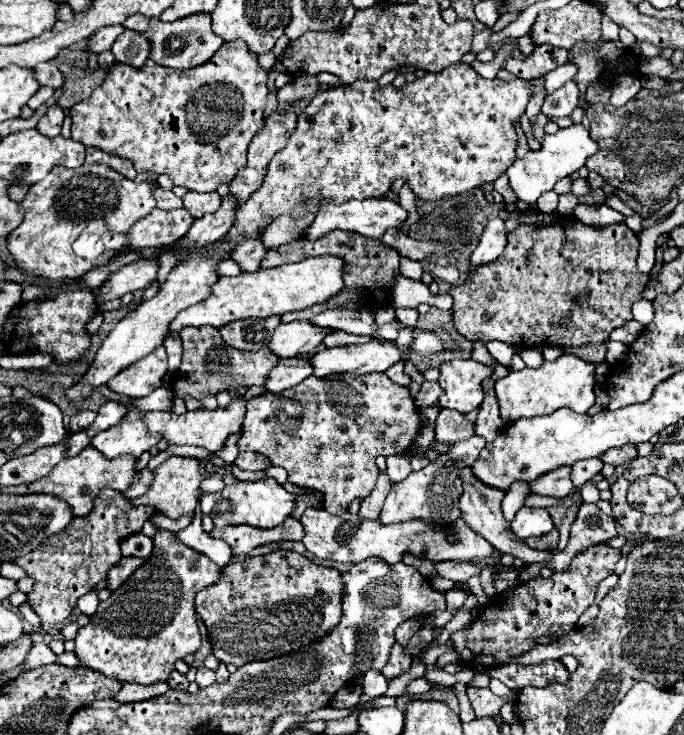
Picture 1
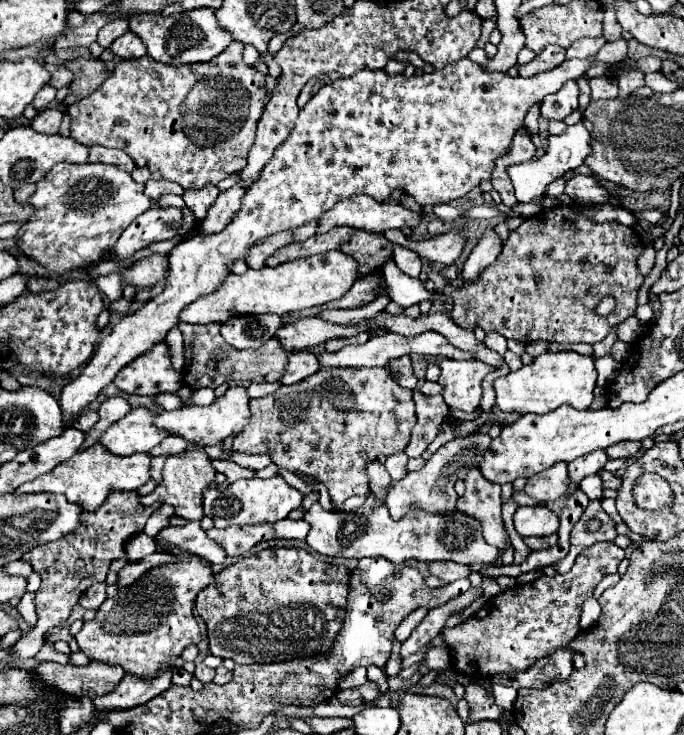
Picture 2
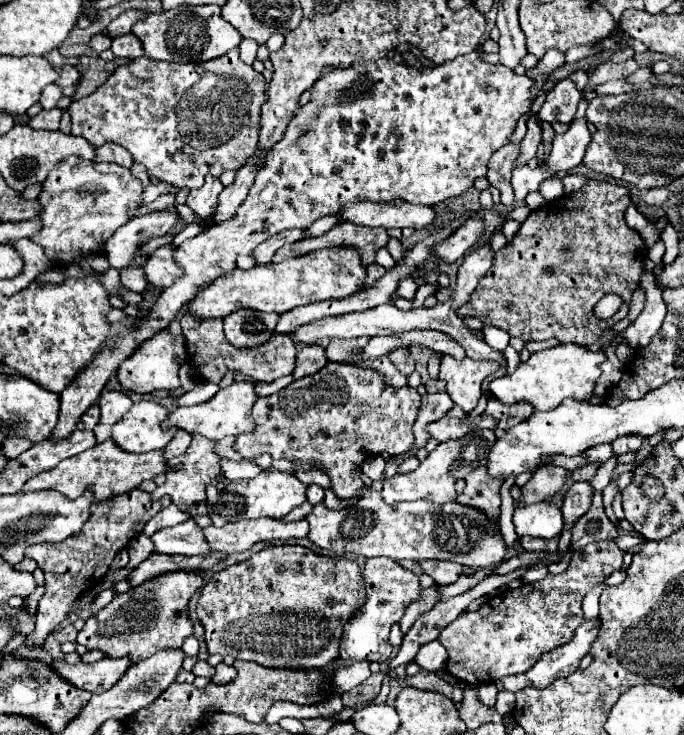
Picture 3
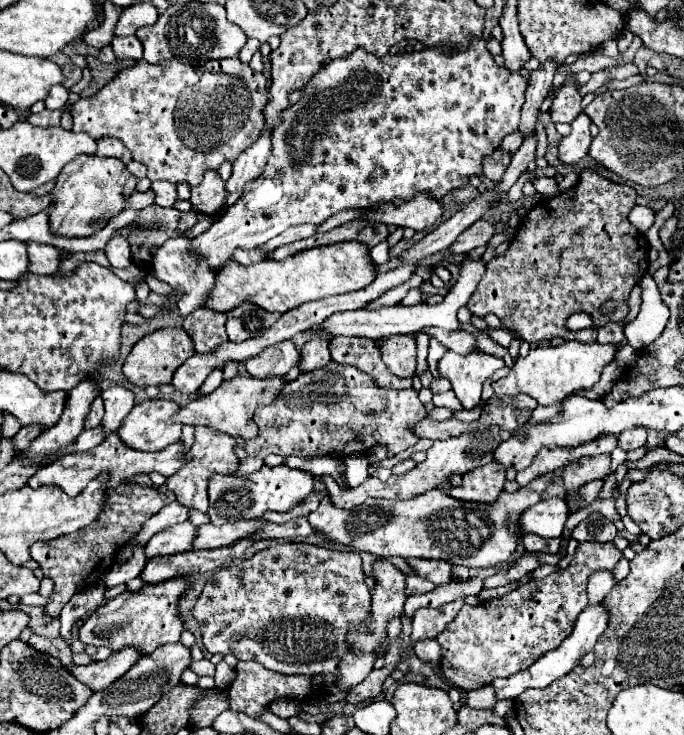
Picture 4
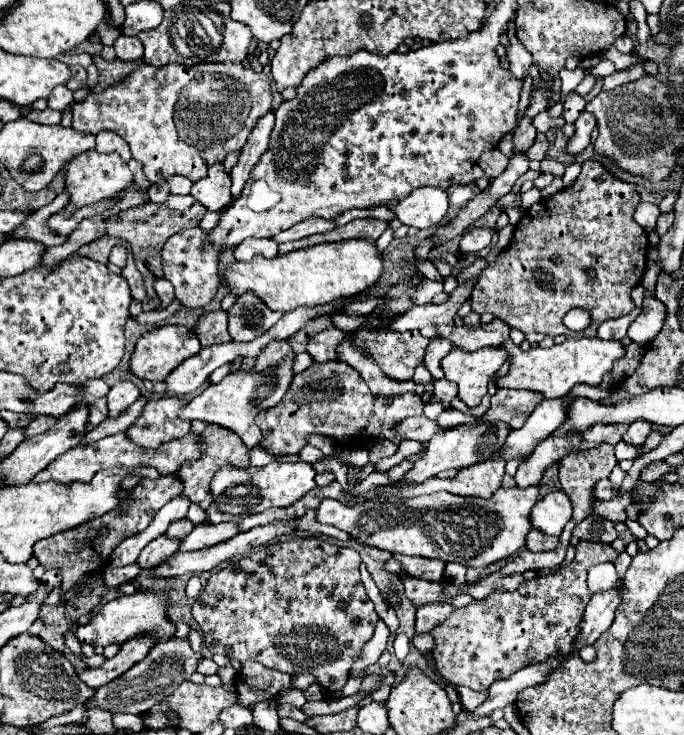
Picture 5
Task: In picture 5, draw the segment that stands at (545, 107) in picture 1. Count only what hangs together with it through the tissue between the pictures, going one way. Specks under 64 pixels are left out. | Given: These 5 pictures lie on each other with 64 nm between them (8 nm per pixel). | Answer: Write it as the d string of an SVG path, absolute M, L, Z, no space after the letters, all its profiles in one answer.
M572 90L572 92L564 98L562 104L564 104L564 110L562 110L560 116L562 116L566 122L576 122L578 116L584 112L584 106L586 106L584 98L578 96L576 90Z

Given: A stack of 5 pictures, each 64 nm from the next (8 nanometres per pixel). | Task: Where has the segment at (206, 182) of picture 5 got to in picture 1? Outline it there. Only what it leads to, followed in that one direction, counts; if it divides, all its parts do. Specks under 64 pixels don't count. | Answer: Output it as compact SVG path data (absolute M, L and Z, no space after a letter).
M188 192L184 198L184 208L190 210L190 214L194 218L200 218L208 212L216 212L220 208L220 196L218 192L208 192L208 194L200 194L200 192Z

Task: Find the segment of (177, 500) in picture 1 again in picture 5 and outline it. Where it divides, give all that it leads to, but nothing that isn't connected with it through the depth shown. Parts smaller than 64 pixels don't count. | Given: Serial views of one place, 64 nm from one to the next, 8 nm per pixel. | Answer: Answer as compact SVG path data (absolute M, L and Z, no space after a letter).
M206 424L204 432L200 434L200 446L202 446L202 456L198 460L190 460L184 462L178 470L178 478L182 482L182 496L188 498L192 504L198 504L202 510L206 510L212 504L212 496L210 496L210 480L212 476L222 468L222 466L234 466L234 468L242 468L248 466L248 448L244 446L244 442L230 430L220 428L216 424Z

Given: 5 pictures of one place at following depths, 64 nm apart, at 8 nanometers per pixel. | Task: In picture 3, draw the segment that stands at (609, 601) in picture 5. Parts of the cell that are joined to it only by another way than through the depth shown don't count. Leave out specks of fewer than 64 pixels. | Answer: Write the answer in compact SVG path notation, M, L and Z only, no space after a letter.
M584 620L582 626L576 630L572 642L556 648L554 652L544 654L534 664L534 668L530 668L528 672L520 674L520 676L506 676L504 680L494 680L498 690L504 688L504 690L518 692L518 690L528 688L528 686L546 688L556 678L570 676L578 668L582 656L588 654L590 644L596 638L598 630L600 630L600 620L592 620L592 622Z

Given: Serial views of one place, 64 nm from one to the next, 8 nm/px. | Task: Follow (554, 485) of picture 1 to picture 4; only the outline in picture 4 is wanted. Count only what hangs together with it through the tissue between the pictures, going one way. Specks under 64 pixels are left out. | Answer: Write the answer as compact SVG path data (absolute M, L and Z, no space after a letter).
M552 472L538 476L514 494L502 492L496 504L462 502L442 494L440 490L432 490L412 500L370 498L352 510L340 510L330 502L328 496L324 496L320 500L320 506L308 514L308 520L320 536L340 546L348 546L350 550L386 558L442 558L452 564L480 570L512 560L512 554L516 552L516 542L520 538L518 518L526 508L536 504L538 498L542 498L544 490L552 484L552 480Z

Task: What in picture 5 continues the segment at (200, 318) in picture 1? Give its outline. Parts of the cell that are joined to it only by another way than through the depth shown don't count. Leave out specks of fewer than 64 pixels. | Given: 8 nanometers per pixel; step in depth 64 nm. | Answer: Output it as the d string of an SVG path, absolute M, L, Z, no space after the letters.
M344 240L332 244L316 244L270 260L256 256L250 262L234 262L224 270L222 280L228 286L228 292L236 298L252 292L270 310L290 312L300 306L316 306L336 298L356 296L378 282L382 268L384 260L372 240Z

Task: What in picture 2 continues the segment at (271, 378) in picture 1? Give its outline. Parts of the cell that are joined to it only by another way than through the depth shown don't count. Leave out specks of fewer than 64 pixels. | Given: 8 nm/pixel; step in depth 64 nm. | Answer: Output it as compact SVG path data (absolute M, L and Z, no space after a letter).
M296 352L288 358L288 368L284 370L280 384L282 386L296 384L296 382L300 382L316 372L318 372L318 356L312 352Z

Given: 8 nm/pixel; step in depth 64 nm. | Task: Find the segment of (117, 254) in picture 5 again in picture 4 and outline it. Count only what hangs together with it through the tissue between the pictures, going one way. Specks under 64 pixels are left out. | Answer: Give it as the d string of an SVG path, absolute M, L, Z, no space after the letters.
M120 232L112 234L104 252L106 252L112 268L126 268L132 264L132 252L130 252L130 244L128 244L128 236L124 236Z

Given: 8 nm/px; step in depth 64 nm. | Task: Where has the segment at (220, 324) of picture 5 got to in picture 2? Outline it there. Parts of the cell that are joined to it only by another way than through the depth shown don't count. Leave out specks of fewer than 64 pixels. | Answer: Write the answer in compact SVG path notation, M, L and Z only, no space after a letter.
M178 324L184 336L184 370L182 382L184 386L179 390L179 396L185 400L190 399L192 391L198 388L218 388L220 384L250 384L250 382L276 382L288 364L288 352L280 346L280 342L268 340L268 344L256 349L236 350L220 336L220 324Z

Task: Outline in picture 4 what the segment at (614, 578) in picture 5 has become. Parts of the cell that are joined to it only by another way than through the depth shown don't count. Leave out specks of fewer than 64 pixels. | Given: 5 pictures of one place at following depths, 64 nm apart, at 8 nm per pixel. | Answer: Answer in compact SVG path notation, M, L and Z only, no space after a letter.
M600 570L600 572L592 574L590 582L588 582L588 602L590 602L590 606L600 604L604 600L604 596L612 590L612 586L614 586L612 572Z

